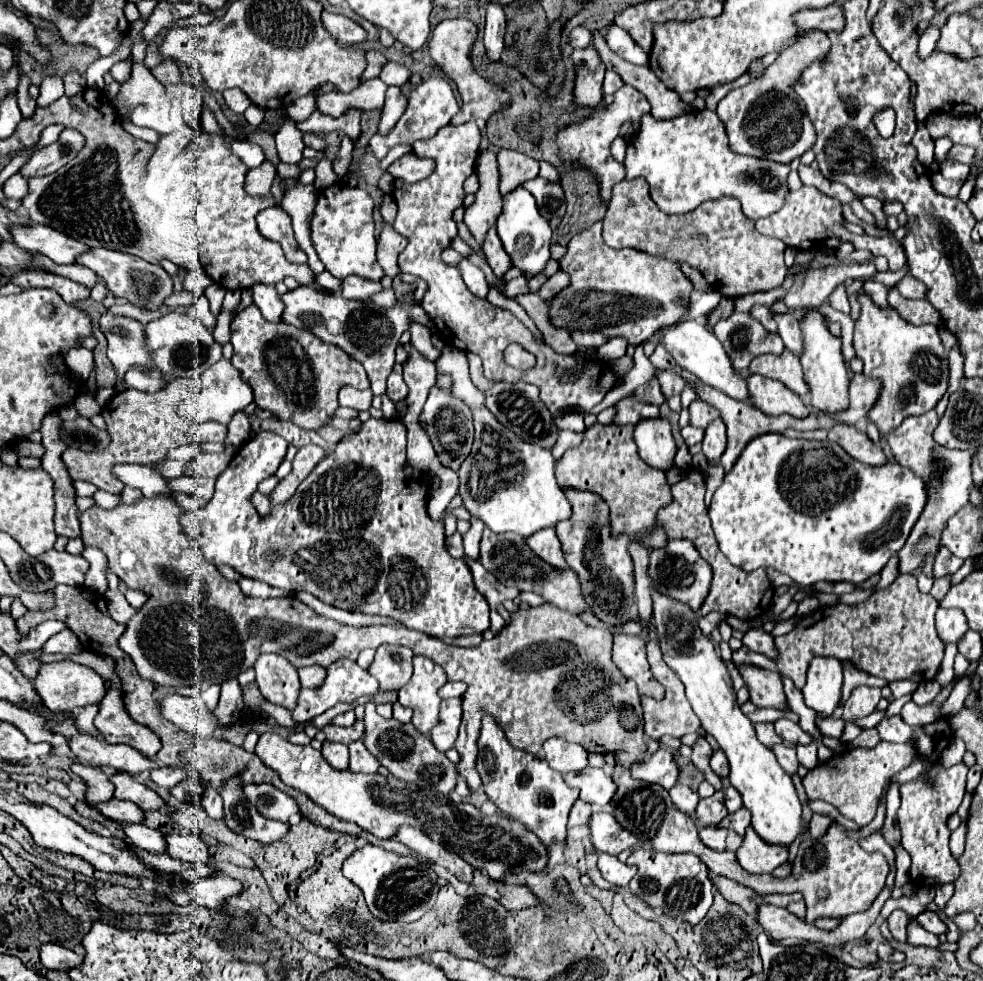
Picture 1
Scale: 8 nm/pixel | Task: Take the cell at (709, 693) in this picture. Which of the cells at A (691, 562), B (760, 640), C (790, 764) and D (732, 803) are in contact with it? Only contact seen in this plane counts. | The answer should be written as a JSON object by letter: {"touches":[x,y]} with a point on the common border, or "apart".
{"A":{"touches":[675,599]},"B":"apart","C":{"touches":[779,763]},"D":{"touches":[739,794]}}

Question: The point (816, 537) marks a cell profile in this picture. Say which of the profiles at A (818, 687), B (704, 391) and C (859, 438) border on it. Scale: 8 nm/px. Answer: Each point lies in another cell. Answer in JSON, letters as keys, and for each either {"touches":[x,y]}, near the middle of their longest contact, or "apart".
{"A":"apart","B":{"touches":[748,443]},"C":{"touches":[853,457]}}

